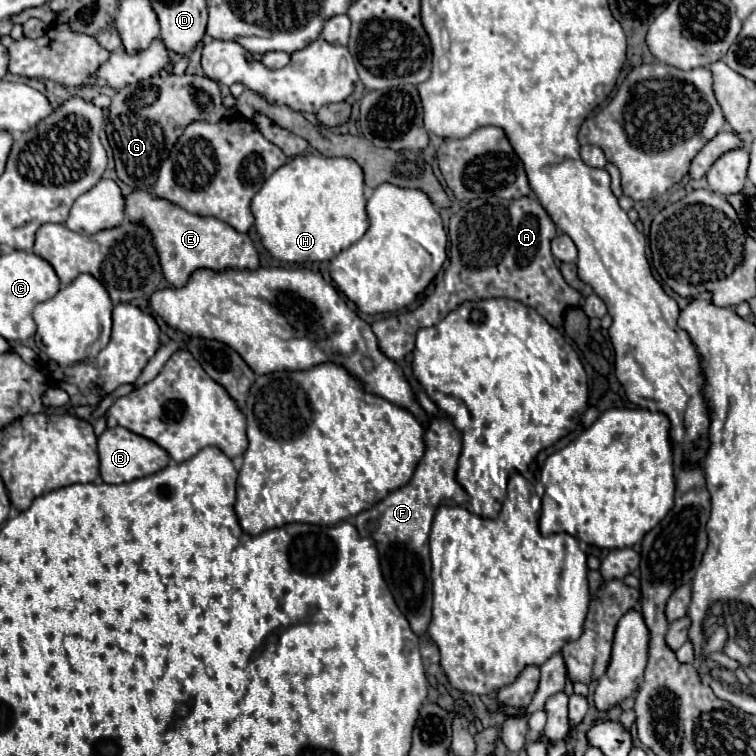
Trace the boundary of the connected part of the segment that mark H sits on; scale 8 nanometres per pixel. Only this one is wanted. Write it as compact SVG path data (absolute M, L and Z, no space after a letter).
M296 156L264 182L250 208L262 246L274 258L292 264L330 260L368 230L364 176L350 158Z

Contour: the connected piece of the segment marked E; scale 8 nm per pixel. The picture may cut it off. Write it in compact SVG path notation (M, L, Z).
M136 190L126 198L126 214L132 222L144 224L152 236L160 256L164 278L174 286L186 286L188 278L200 270L256 270L260 266L258 252L248 234L234 230L230 224L210 218L210 216L196 216L180 206L174 206L162 198L156 198L148 190Z

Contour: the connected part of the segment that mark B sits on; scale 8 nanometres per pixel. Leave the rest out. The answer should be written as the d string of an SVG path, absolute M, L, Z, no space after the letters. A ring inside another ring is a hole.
M108 428L100 438L98 438L98 452L100 452L100 476L108 484L120 484L120 482L130 482L136 478L144 478L148 474L154 474L162 468L168 466L170 456L164 448L160 448L156 442L138 436L130 432L128 428Z

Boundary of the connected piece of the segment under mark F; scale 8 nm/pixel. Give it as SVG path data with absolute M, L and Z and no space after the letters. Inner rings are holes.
M430 418L430 426L424 434L426 452L418 462L410 482L390 492L380 504L362 512L356 518L356 526L362 536L370 536L380 552L380 564L384 580L394 596L398 610L410 622L416 636L426 636L426 628L432 620L432 580L430 580L430 548L428 536L432 518L438 506L464 506L470 498L468 492L456 482L456 466L462 450L460 432L446 418Z

